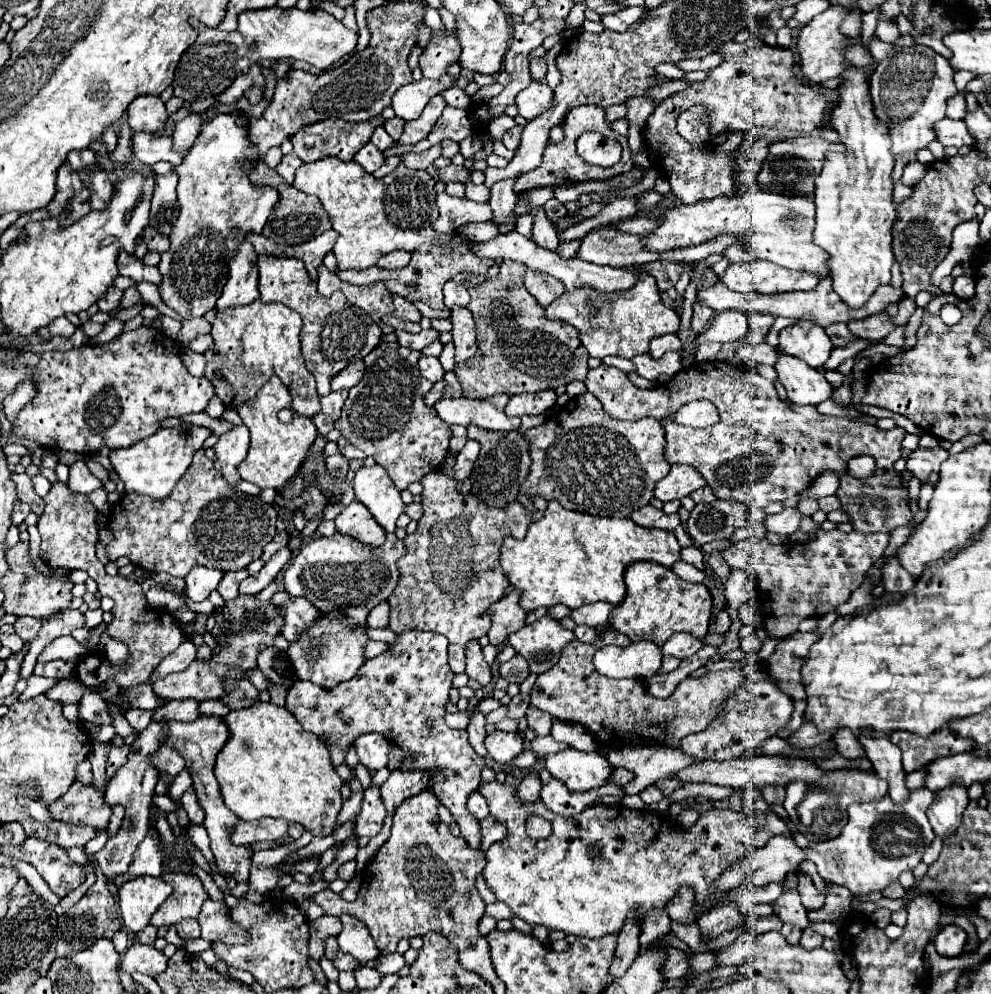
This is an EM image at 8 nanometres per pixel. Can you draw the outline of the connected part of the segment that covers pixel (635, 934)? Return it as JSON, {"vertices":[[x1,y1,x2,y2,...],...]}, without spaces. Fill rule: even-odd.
{"vertices":[[624,923,622,931,618,933,618,947,616,955,610,967,610,973,614,977,620,977,626,973,630,963,636,959,640,951,640,933,642,933,642,923]]}

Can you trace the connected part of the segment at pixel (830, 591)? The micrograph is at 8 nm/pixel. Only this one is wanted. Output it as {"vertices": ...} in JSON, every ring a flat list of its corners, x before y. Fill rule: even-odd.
{"vertices":[[838,529,828,533,820,531,816,541,804,545,772,545,768,539,760,541,750,537,726,549,724,559,732,569,740,567,756,577,766,597,764,631,770,639,786,639,790,633,796,633,796,627,802,619,824,617,836,609,836,605,846,603,862,585,862,577,870,569,872,561,882,557,884,549,888,547,888,539,890,535,886,533,862,535,858,531,840,533]]}

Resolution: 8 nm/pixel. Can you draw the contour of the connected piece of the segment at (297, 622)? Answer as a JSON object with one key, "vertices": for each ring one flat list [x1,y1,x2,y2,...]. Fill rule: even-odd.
{"vertices":[[296,597,290,603,286,603,282,607,282,615,284,615,284,629,282,635,286,637,288,643,294,643,296,639,300,639,300,635,304,631,308,631,308,627,312,627,312,623,316,623,316,619,324,617,322,611,318,611,310,601]]}

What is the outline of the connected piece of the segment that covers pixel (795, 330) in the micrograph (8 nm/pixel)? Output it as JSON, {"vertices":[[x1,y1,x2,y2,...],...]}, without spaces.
{"vertices":[[798,321,796,325,782,329,778,339,778,351,782,355,798,357,810,367,822,367,834,349,826,331,812,321]]}

